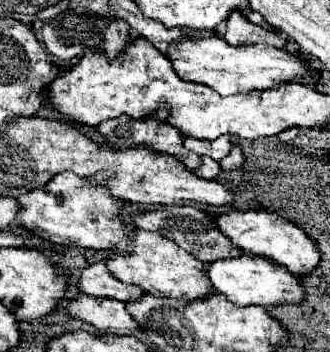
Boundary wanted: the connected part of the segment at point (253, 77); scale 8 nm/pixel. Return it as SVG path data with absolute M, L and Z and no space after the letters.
M218 35L200 37L200 39L184 37L180 41L174 41L168 45L166 57L172 61L172 67L176 67L180 79L208 85L220 95L248 93L252 89L270 89L280 83L308 77L306 65L296 55L286 53L284 49L268 47L264 43L232 47Z

